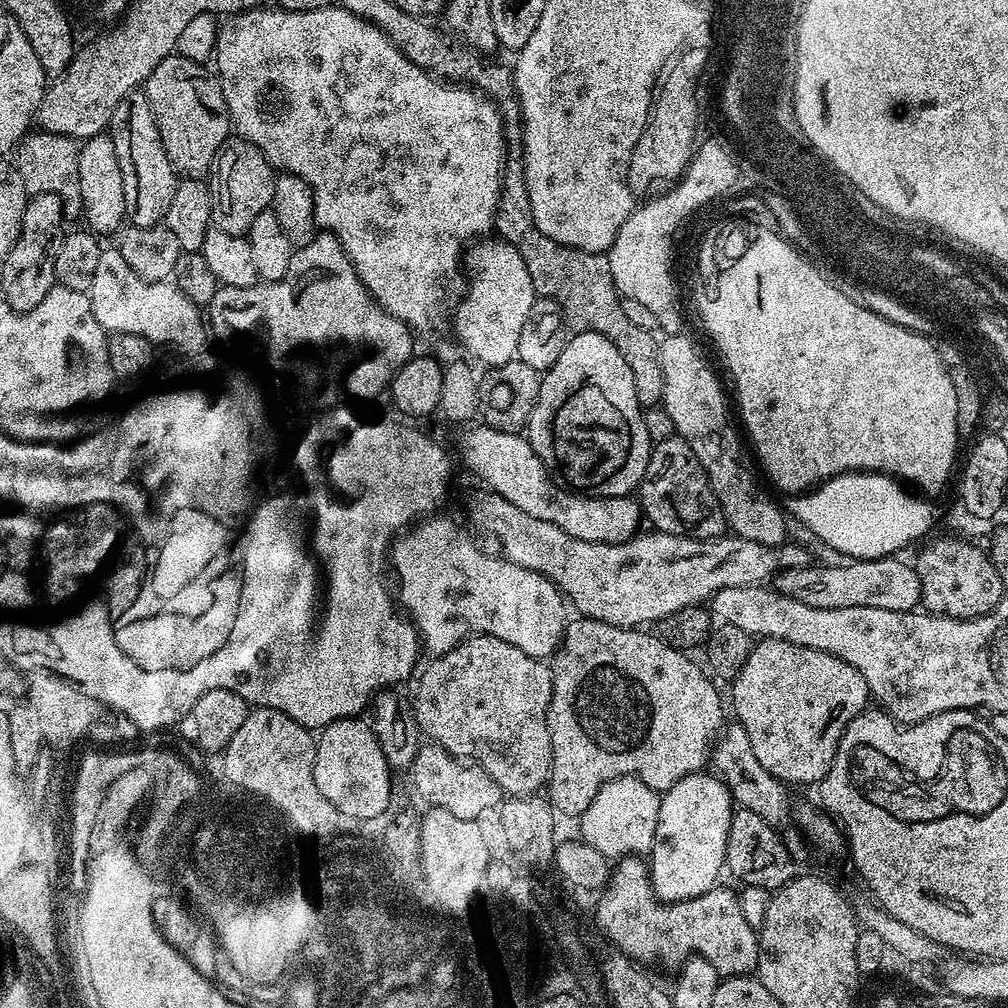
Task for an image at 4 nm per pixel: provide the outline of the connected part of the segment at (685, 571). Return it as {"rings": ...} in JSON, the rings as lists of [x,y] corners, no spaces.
{"rings":[[[483,486],[477,487],[477,492],[472,492],[468,496],[468,516],[472,519],[472,524],[476,528],[481,528],[484,532],[489,532],[494,539],[500,540],[503,555],[507,559],[514,561],[518,566],[522,566],[526,570],[534,570],[538,574],[542,574],[549,580],[550,583],[555,584],[560,589],[561,593],[577,608],[581,617],[589,620],[601,620],[607,624],[613,624],[619,628],[634,628],[637,626],[652,626],[657,622],[663,622],[668,617],[673,616],[676,612],[681,612],[687,608],[694,608],[697,606],[704,606],[711,601],[712,597],[718,594],[718,590],[726,590],[727,588],[734,588],[736,586],[750,586],[751,584],[760,586],[765,582],[771,581],[777,575],[778,570],[786,568],[807,568],[813,563],[812,556],[800,544],[791,544],[785,542],[775,548],[766,546],[762,542],[754,542],[747,540],[735,534],[725,534],[722,536],[715,536],[714,538],[706,538],[699,540],[693,536],[675,536],[669,532],[661,532],[659,530],[653,531],[653,536],[643,536],[638,534],[631,540],[627,540],[622,544],[599,544],[598,542],[582,542],[578,538],[574,538],[570,534],[566,534],[566,530],[562,530],[558,526],[554,526],[554,522],[542,522],[542,518],[530,518],[530,514],[526,514],[526,510],[518,510],[518,506],[514,506],[514,502],[506,502],[506,498],[502,498],[502,494],[493,492]]]}

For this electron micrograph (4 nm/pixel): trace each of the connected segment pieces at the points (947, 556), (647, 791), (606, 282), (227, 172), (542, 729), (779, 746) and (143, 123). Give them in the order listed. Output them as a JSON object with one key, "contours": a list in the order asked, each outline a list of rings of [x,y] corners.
{"contours":[[[[950,536],[945,540],[936,540],[921,550],[920,557],[914,560],[914,567],[920,579],[920,599],[923,607],[935,615],[953,616],[956,620],[972,620],[994,610],[1005,599],[1006,590],[1002,586],[1002,578],[998,578],[998,570],[991,555],[985,549],[983,552],[976,544],[967,544],[964,540],[954,540]]],[[[639,776],[614,778],[602,786],[602,790],[594,796],[594,802],[590,802],[590,806],[586,806],[586,810],[578,817],[579,835],[585,844],[594,846],[594,850],[606,857],[643,857],[651,853],[654,834],[658,830],[660,797],[661,793],[646,786]]],[[[509,167],[504,175],[494,228],[522,254],[522,262],[526,262],[526,270],[530,270],[530,280],[534,282],[537,297],[558,302],[565,325],[573,333],[602,332],[610,338],[610,342],[618,346],[618,354],[626,358],[630,374],[634,374],[634,390],[641,405],[659,405],[664,398],[664,375],[657,337],[630,322],[629,316],[622,310],[622,297],[614,286],[610,262],[605,253],[562,246],[536,229],[534,214],[528,205],[528,188],[524,185],[519,167]]],[[[243,138],[224,140],[216,155],[214,175],[210,180],[212,224],[226,230],[226,234],[245,235],[250,230],[254,218],[258,218],[258,214],[269,211],[276,178],[277,173],[272,163],[262,154],[258,146]]],[[[474,636],[450,650],[445,656],[433,659],[433,664],[424,672],[420,680],[420,689],[414,695],[414,711],[416,720],[420,724],[420,731],[431,743],[444,748],[450,755],[458,756],[465,762],[471,762],[475,767],[482,769],[494,782],[498,782],[501,793],[509,797],[535,796],[541,790],[540,787],[549,783],[552,775],[552,738],[550,726],[548,725],[548,711],[552,702],[552,670],[545,661],[526,654],[526,650],[518,650],[518,646],[510,646],[510,642],[502,642],[502,638],[493,636]]],[[[767,638],[761,639],[753,647],[746,666],[742,666],[742,670],[736,675],[736,679],[731,681],[730,688],[732,688],[731,711],[732,708],[736,711],[735,719],[746,730],[746,734],[750,734],[750,746],[754,749],[754,755],[758,758],[758,762],[762,762],[763,768],[770,770],[770,774],[774,774],[774,778],[783,780],[785,785],[788,786],[793,786],[792,784],[819,785],[834,762],[836,751],[846,726],[854,717],[861,715],[869,707],[868,700],[870,701],[866,678],[862,678],[862,674],[858,674],[858,670],[854,670],[854,666],[850,666],[850,662],[842,662],[842,658],[834,658],[834,654],[826,654],[822,650],[810,650],[806,646],[798,646],[794,642],[770,640]]],[[[137,90],[126,94],[112,115],[110,135],[114,142],[114,150],[118,150],[118,166],[122,166],[122,190],[126,194],[125,217],[135,226],[150,226],[161,223],[174,198],[174,190],[178,183],[178,173],[173,168],[170,158],[166,158],[166,150],[162,146],[162,138],[158,134],[158,122],[154,122],[154,110],[150,110],[150,102],[143,91]]]]}

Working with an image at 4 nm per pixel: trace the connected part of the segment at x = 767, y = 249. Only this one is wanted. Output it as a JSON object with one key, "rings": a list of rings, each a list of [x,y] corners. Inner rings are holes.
{"rings":[[[716,224],[704,237],[700,240],[700,249],[696,252],[696,272],[700,275],[700,289],[696,292],[696,308],[700,311],[700,320],[704,323],[704,328],[708,331],[710,339],[716,343],[718,351],[724,355],[724,364],[728,367],[728,372],[732,375],[732,380],[736,383],[736,400],[740,403],[740,416],[744,419],[743,427],[746,429],[746,436],[756,443],[755,459],[760,459],[759,467],[765,468],[768,471],[768,476],[777,484],[778,487],[784,491],[784,494],[807,493],[809,490],[816,488],[821,482],[825,482],[834,476],[839,476],[840,473],[859,473],[863,470],[865,473],[885,473],[893,478],[899,478],[901,481],[907,482],[909,485],[917,484],[920,488],[925,488],[928,492],[936,492],[948,480],[948,475],[952,472],[952,463],[956,460],[956,444],[958,444],[958,437],[956,433],[955,418],[958,413],[959,398],[950,395],[950,385],[946,378],[942,378],[942,370],[936,368],[934,358],[930,355],[929,344],[924,340],[916,340],[910,329],[897,327],[891,322],[885,322],[883,318],[878,318],[878,314],[870,314],[870,310],[861,312],[856,304],[844,300],[844,296],[840,296],[840,292],[832,292],[832,288],[828,288],[828,284],[824,284],[824,280],[820,280],[820,276],[816,276],[816,272],[812,272],[812,268],[808,268],[808,264],[800,264],[800,260],[796,260],[796,256],[792,256],[792,252],[788,252],[788,248],[784,248],[784,244],[780,244],[780,240],[776,240],[776,236],[769,236],[768,232],[760,230],[760,236],[756,236],[756,244],[753,240],[747,240],[748,248],[744,248],[744,256],[740,256],[740,260],[736,260],[736,264],[724,264],[724,248],[728,248],[728,240],[732,240],[732,229],[725,224]]]}

